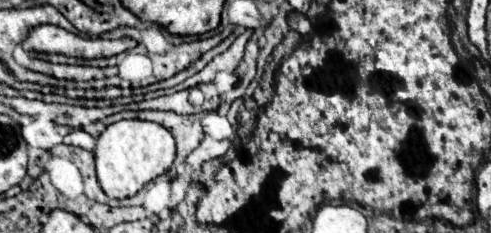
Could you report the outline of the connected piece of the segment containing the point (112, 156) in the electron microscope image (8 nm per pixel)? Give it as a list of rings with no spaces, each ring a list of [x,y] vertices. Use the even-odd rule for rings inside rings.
[[[124,119],[104,129],[96,141],[94,157],[102,191],[112,199],[126,199],[136,195],[146,183],[170,169],[176,157],[176,141],[172,139],[172,133],[158,123]]]

